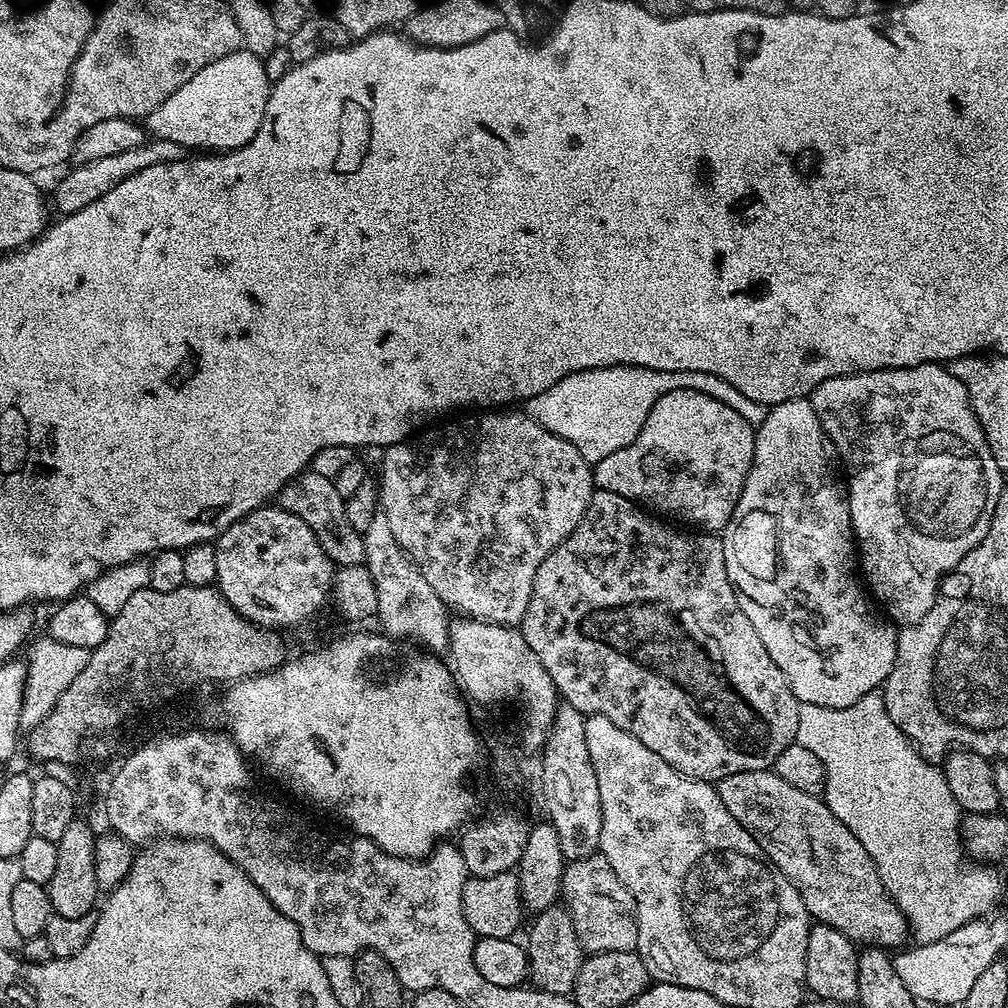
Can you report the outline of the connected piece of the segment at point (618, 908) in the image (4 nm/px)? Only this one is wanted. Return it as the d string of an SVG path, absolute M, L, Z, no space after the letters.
M597 854L585 860L565 863L560 882L560 900L567 909L585 953L636 951L636 903L630 890L622 886L618 874L614 874L614 866L610 866L604 856Z

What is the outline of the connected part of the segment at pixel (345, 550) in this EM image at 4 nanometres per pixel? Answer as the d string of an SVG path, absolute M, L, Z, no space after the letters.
M305 470L280 491L278 504L290 514L302 518L302 522L306 522L310 530L314 530L318 538L318 546L322 546L322 550L332 559L333 565L341 568L363 565L364 537L352 529L350 522L346 522L345 497L342 492L340 496L336 483L337 481L331 476Z

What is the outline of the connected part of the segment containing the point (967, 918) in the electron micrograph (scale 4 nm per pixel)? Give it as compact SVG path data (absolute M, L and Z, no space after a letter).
M877 690L871 692L870 694L866 694L859 700L858 702L854 702L850 706L846 706L845 708L827 708L826 706L814 706L813 704L801 704L800 709L798 710L798 734L796 735L795 743L801 744L802 746L806 746L806 750L811 750L813 754L818 754L818 758L822 762L822 766L824 767L824 790L822 793L822 799L825 804L828 805L828 808L831 812L840 819L840 821L848 827L849 830L854 834L854 838L858 838L858 842L862 842L862 846L866 846L866 854L870 854L870 858L876 864L876 869L878 870L878 874L882 878L882 886L886 889L889 894L892 895L892 901L897 904L897 906L902 910L902 914L908 919L908 927L910 929L910 936L916 944L929 944L930 942L934 942L935 940L941 940L942 938L946 938L950 935L954 930L958 930L963 924L968 924L970 921L983 917L985 915L984 912L988 908L988 903L991 902L992 899L995 898L996 895L1000 892L1000 880L996 877L995 867L992 866L972 866L976 868L964 868L964 856L966 860L966 852L962 847L962 809L960 807L960 803L954 798L954 794L950 794L950 786L946 782L946 778L944 777L943 771L933 761L928 760L926 757L920 753L920 749L916 747L915 744L912 743L911 740L908 739L906 734L902 734L902 730L898 730L898 726L894 726L894 722L890 722L890 714L886 710L886 702L884 701L883 691Z

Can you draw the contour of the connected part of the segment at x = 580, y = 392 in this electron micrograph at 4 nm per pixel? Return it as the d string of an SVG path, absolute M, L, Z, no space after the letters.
M619 364L605 368L587 368L581 372L570 374L550 390L542 390L542 394L534 394L534 398L523 401L523 411L536 420L550 434L561 436L570 441L574 450L586 458L590 465L602 462L602 458L614 454L614 450L622 450L622 446L630 446L634 438L642 430L646 418L650 418L650 410L654 410L654 402L662 398L662 394L670 394L674 390L698 390L710 398L718 398L730 410L738 410L742 418L753 426L759 426L768 416L769 405L754 402L754 398L746 398L738 386L705 372L667 372L653 368L639 368L633 364Z

